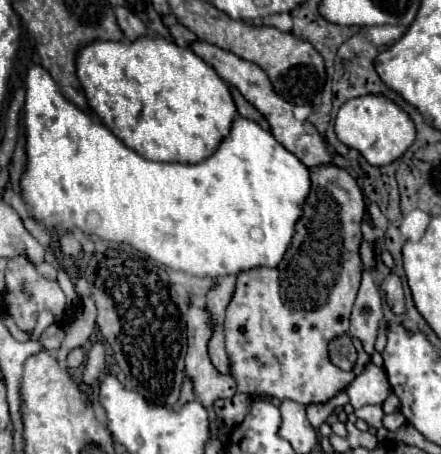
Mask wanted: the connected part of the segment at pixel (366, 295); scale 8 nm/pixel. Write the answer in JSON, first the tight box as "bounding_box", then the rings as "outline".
{"bounding_box":[350,272,384,354],"outline":[[[364,272],[362,286],[358,290],[358,298],[356,298],[356,304],[352,310],[352,318],[350,318],[350,322],[352,322],[350,334],[362,342],[362,346],[368,354],[374,352],[374,340],[376,340],[378,324],[382,318],[384,318],[384,312],[382,312],[380,292],[372,280],[372,274]]]}

